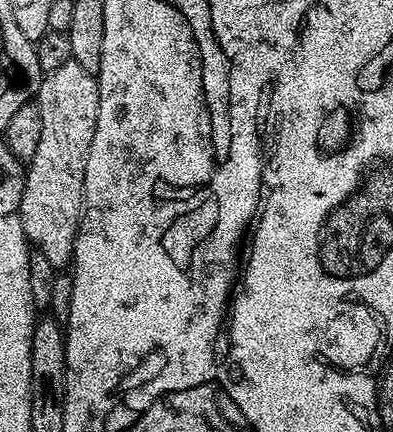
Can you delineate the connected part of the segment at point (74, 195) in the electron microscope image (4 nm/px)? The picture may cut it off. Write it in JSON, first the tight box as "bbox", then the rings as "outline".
{"bbox":[18,59,99,269],"outline":[[[72,59],[41,78],[40,90],[34,100],[42,113],[42,137],[26,167],[18,214],[29,244],[42,252],[57,269],[69,266],[76,230],[80,228],[86,157],[90,153],[90,141],[94,141],[99,100],[97,76],[86,73],[86,69]]]}

